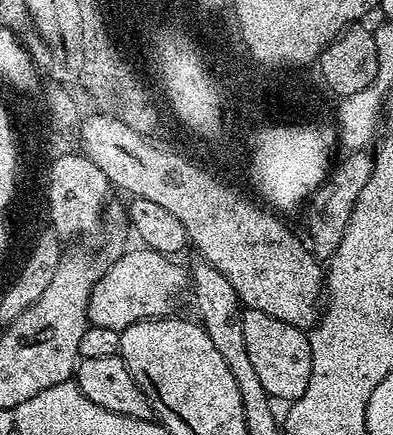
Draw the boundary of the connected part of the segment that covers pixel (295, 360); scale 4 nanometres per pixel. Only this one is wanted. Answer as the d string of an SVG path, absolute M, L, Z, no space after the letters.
M249 308L242 318L242 334L246 337L246 354L250 354L250 362L268 397L276 402L302 398L302 394L306 394L306 386L310 386L312 365L308 332L286 322L278 322L278 318L262 314L262 310Z

